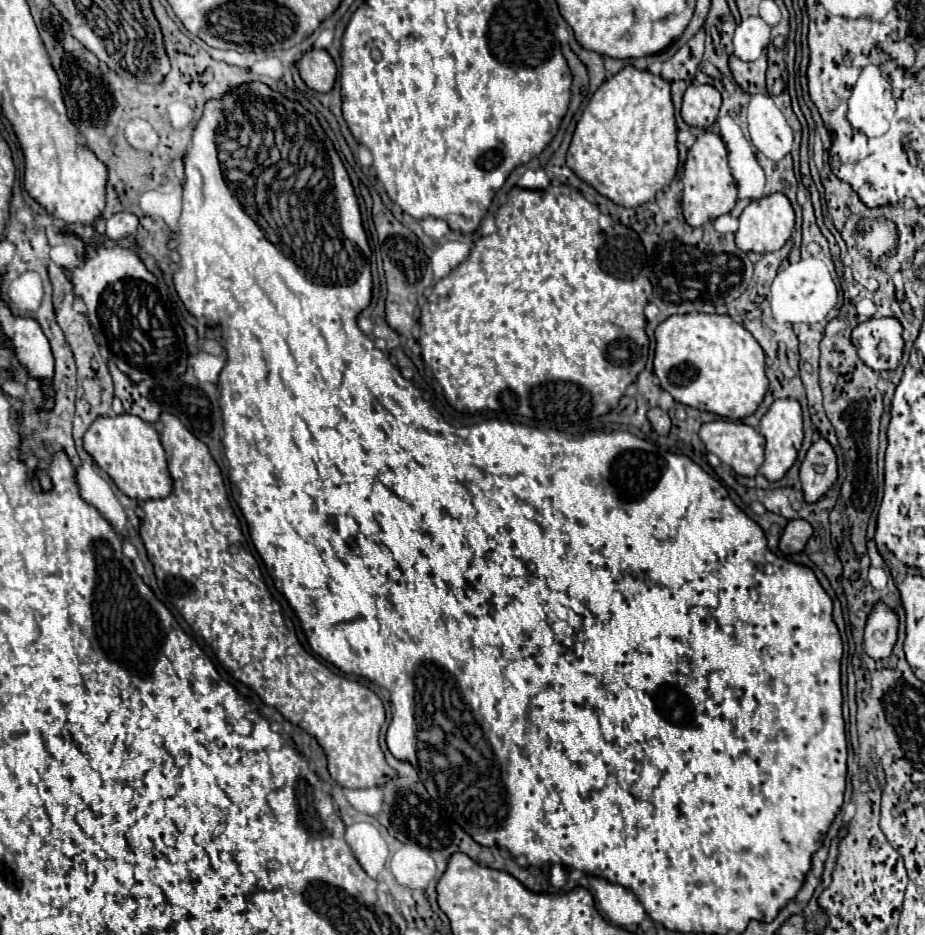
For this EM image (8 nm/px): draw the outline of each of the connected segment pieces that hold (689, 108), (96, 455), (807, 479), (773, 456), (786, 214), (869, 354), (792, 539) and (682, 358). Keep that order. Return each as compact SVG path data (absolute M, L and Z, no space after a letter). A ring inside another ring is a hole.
M710 84L688 86L682 100L682 118L688 126L712 128L720 110L720 92Z
M132 414L96 418L84 434L84 448L126 496L150 500L166 498L172 492L172 478L168 472L166 452L160 444L160 434L142 418Z
M820 438L816 444L810 446L802 468L800 468L800 482L806 502L818 502L836 482L836 454L828 440Z
M792 398L776 400L770 406L770 410L764 414L764 418L760 420L758 430L766 438L766 460L760 468L760 472L764 474L766 480L776 482L790 470L790 466L794 464L798 450L802 446L802 410L800 410L800 404Z
M776 192L776 194L760 198L760 200L752 200L744 208L744 212L740 214L740 228L736 230L736 246L742 248L744 252L758 252L758 254L774 252L786 244L792 230L794 230L792 204L784 194Z
M870 318L852 330L852 342L858 348L860 360L874 372L896 370L902 352L902 324L896 318Z
M790 520L780 538L782 554L798 554L804 550L808 538L812 536L812 526L804 520Z
M682 314L664 320L656 328L656 354L654 354L654 374L660 378L660 388L670 392L676 402L686 406L714 412L730 420L742 420L752 416L760 406L766 390L766 356L754 336L730 316L722 314Z

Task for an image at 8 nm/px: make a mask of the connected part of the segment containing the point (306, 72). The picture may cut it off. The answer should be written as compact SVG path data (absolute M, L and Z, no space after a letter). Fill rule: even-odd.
M310 50L300 60L300 76L316 92L330 92L336 74L336 64L326 50Z

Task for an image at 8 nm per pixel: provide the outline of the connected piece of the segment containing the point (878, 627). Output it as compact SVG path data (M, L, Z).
M876 602L864 630L864 650L870 658L888 658L898 638L898 614L884 602Z

